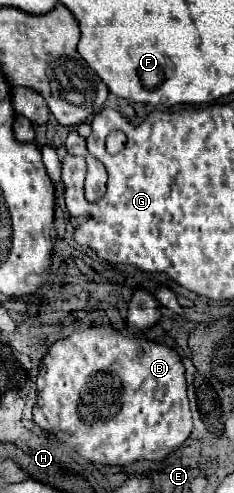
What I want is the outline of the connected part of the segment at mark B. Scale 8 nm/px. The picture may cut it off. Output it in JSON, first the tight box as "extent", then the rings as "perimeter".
{"extent":[34,287,192,465],"perimeter":[[[137,287],[128,303],[124,329],[114,329],[112,325],[92,325],[90,329],[76,331],[66,339],[54,341],[42,359],[36,377],[34,423],[40,429],[56,435],[80,457],[106,465],[130,465],[140,459],[162,461],[170,451],[180,447],[192,431],[184,365],[172,347],[144,337],[148,325],[157,323],[161,317],[158,309],[159,303],[155,296]]]}

